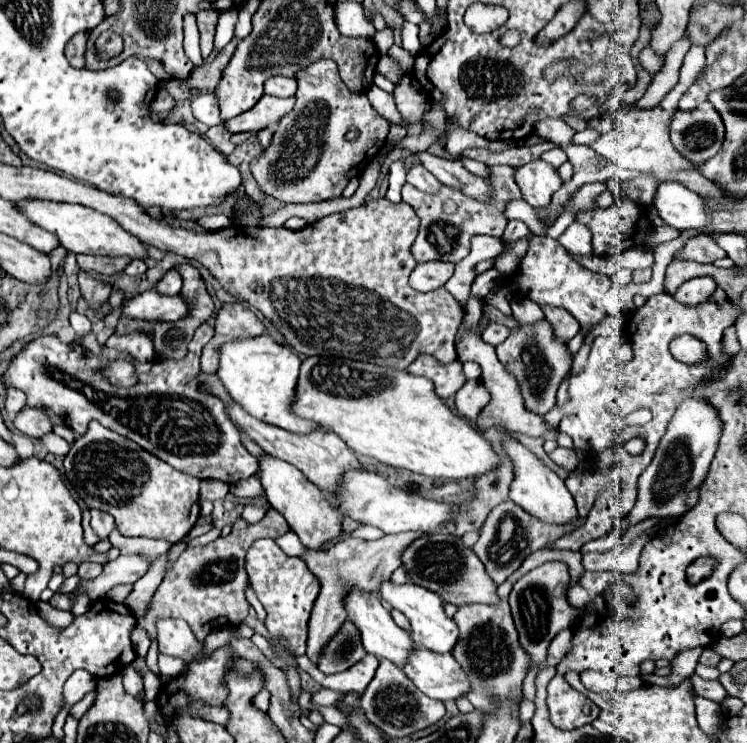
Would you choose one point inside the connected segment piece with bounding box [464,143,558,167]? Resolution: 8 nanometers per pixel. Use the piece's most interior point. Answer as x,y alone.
517,156

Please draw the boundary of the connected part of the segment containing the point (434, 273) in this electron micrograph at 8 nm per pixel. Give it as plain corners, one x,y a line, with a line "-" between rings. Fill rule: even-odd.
424,261
416,263
412,275
410,275
410,285
418,291
432,291
442,287
454,273
454,265
446,261

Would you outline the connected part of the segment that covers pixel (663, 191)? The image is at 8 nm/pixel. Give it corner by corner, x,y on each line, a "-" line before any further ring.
662,181
656,189
652,205
664,223
678,231
700,229
708,225
702,197
678,181

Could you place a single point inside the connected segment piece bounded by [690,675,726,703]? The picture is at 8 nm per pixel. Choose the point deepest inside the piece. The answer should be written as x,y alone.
712,690

